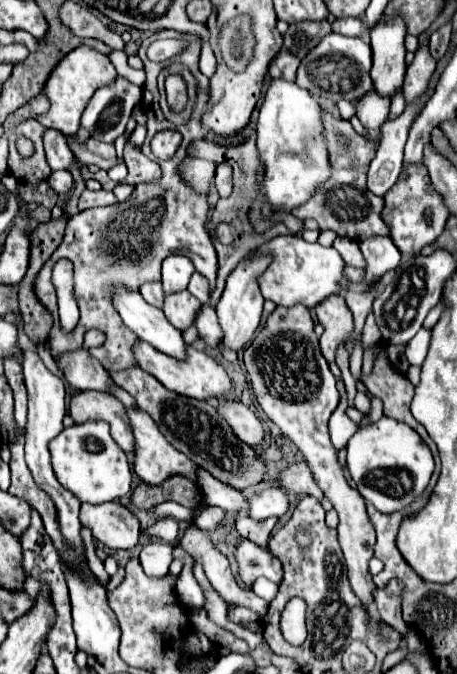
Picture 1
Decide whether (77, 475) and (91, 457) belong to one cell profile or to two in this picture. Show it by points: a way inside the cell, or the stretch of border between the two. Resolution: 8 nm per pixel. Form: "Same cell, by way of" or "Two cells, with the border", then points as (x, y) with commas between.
Same cell, by way of (86, 466)

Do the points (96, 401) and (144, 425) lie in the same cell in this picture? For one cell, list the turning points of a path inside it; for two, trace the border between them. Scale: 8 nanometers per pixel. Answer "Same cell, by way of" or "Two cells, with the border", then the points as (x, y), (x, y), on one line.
Two cells, with the border (125, 407), (127, 419), (129, 425), (131, 426), (132, 434), (134, 435), (133, 453)

